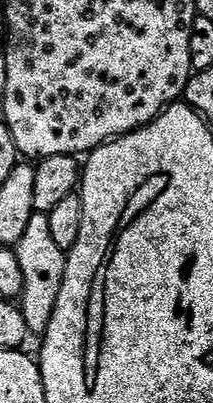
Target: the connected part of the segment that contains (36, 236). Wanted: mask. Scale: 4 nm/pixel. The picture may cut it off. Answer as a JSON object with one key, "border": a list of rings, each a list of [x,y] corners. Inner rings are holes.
{"border":[[[35,212],[32,219],[28,219],[28,228],[24,235],[20,235],[16,248],[20,272],[24,274],[24,291],[20,298],[24,323],[28,323],[31,334],[42,335],[52,319],[52,311],[56,311],[56,299],[60,299],[68,253],[56,244],[56,239],[48,228],[48,213]]]}

